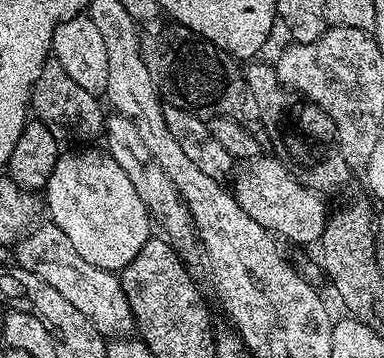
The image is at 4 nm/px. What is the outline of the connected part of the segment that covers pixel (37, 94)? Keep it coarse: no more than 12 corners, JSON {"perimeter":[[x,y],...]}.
{"perimeter":[[56,60],[31,91],[31,110],[58,143],[93,144],[106,111]]}

